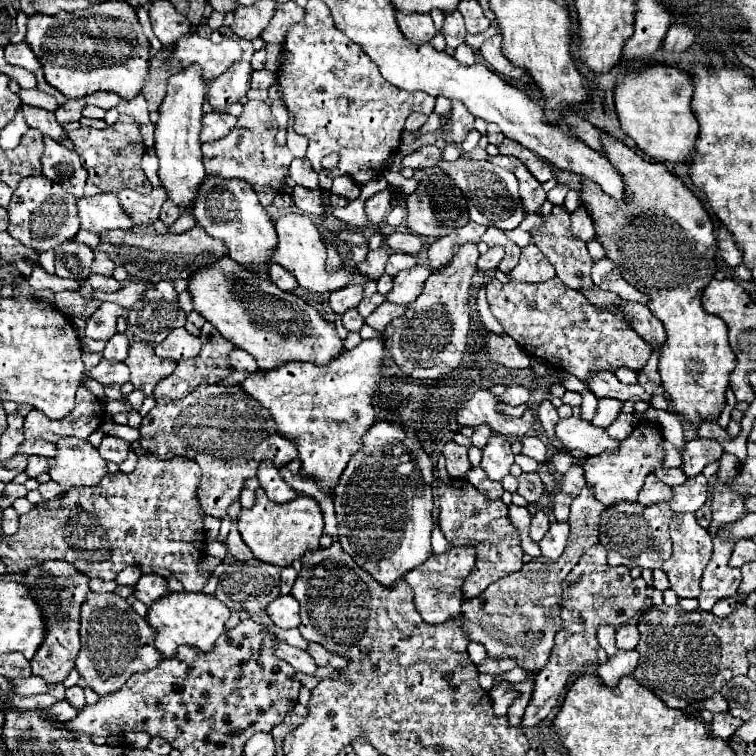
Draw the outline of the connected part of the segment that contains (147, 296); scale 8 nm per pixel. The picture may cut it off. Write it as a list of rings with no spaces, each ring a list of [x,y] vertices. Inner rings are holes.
[[[172,281],[148,285],[136,305],[128,311],[130,333],[144,343],[158,345],[176,327],[186,325],[186,313],[178,307],[178,293]]]

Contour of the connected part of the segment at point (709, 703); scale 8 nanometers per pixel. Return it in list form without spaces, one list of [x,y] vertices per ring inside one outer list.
[[[714,693],[712,697],[702,701],[702,709],[708,709],[712,713],[724,713],[724,711],[728,711],[728,703],[720,693]]]

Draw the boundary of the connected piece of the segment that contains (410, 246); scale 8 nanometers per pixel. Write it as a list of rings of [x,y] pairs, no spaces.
[[[392,233],[386,237],[384,245],[390,251],[402,251],[402,253],[410,253],[410,255],[418,255],[422,251],[422,241],[412,235],[412,233]]]

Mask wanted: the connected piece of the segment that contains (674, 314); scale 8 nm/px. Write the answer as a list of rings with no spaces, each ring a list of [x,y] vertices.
[[[606,133],[602,143],[604,143],[606,157],[624,177],[626,197],[622,201],[616,201],[606,193],[602,193],[592,181],[584,179],[580,189],[582,205],[588,209],[594,221],[596,237],[602,241],[606,249],[606,257],[620,267],[620,273],[632,287],[636,287],[638,291],[650,297],[650,311],[662,321],[668,333],[668,339],[660,351],[658,373],[662,377],[662,387],[666,389],[674,411],[692,423],[698,423],[704,419],[714,421],[718,419],[720,411],[726,405],[726,389],[730,383],[730,373],[736,365],[736,357],[728,345],[726,323],[720,317],[706,313],[702,307],[702,293],[716,273],[714,257],[716,257],[718,245],[716,245],[712,221],[702,201],[680,181],[680,177],[672,175],[664,163],[644,161],[622,141]]]

